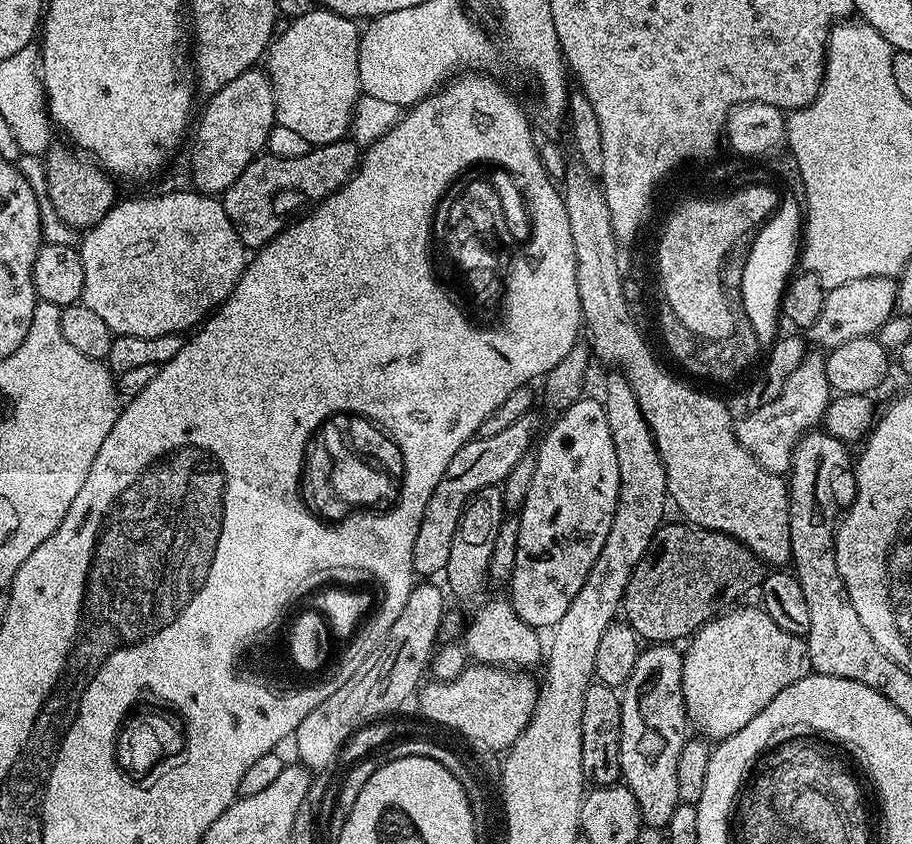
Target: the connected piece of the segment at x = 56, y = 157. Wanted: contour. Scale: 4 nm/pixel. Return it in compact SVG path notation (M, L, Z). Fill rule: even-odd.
M53 146L46 153L45 172L48 183L46 198L65 223L75 230L87 230L96 225L117 203L113 177L95 160L81 154L75 147Z

